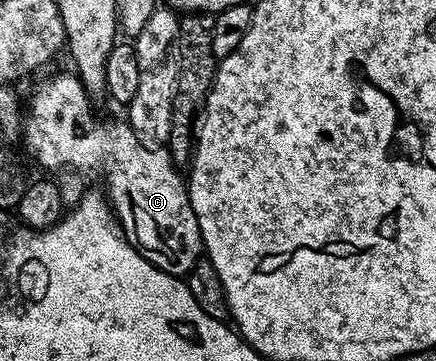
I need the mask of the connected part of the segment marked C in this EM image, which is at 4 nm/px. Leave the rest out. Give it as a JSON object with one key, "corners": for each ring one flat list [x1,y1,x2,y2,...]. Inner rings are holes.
{"corners":[[75,73,60,74,57,78,42,83,37,88,32,103,29,106,27,103,26,113,22,118,22,142,27,153,32,153,40,166,68,166,64,168,71,168,76,172,104,170,104,178,108,181,107,201,129,242,135,245,136,251,147,262,166,272,177,276,188,275,196,263,201,261,202,243,198,220,188,199,185,175,163,145,152,145,143,141,132,131,127,121,103,122,98,115,92,114,92,102,93,99]]}

